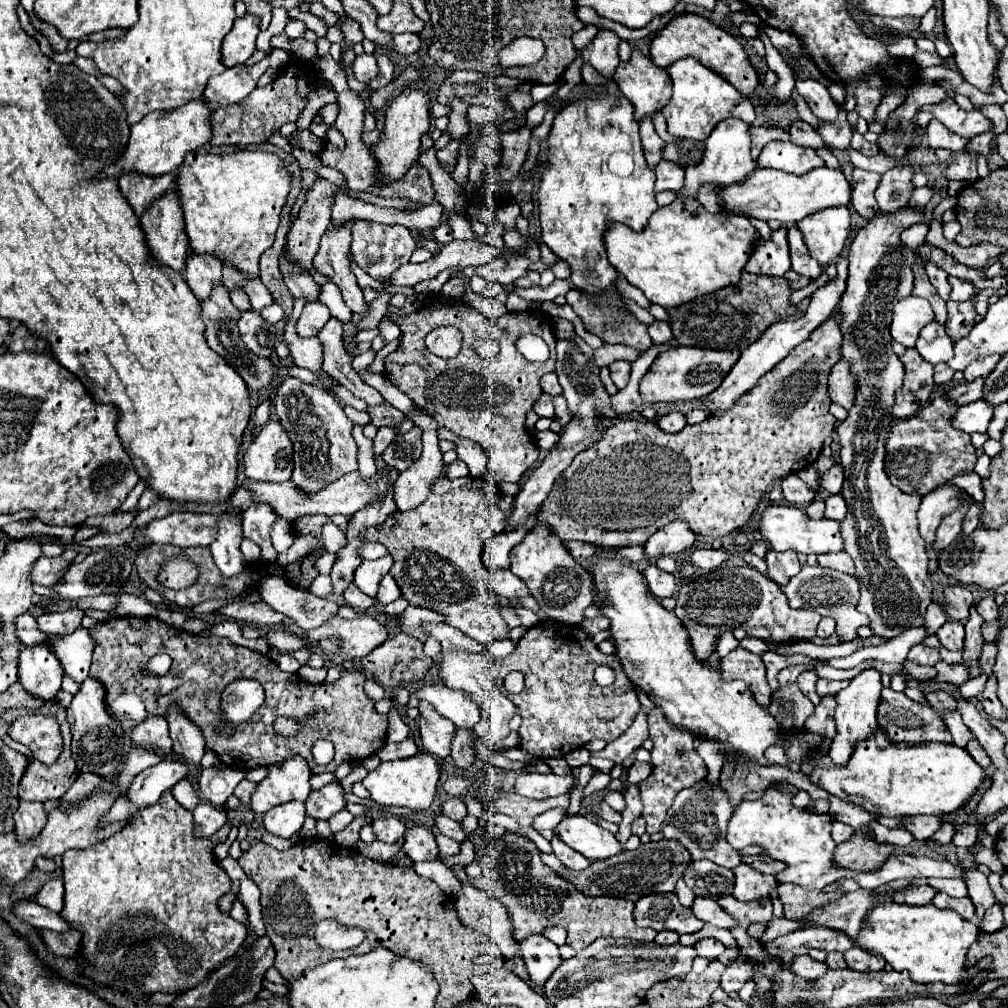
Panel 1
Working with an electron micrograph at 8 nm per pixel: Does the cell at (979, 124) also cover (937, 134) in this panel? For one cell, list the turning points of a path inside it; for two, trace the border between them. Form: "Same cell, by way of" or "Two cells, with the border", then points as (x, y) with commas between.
Two cells, with the border (935, 118), (943, 123), (948, 130), (968, 140)

